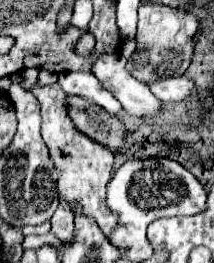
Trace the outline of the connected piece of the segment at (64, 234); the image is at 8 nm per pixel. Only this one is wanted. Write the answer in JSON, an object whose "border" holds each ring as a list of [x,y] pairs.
{"border":[[[62,201],[56,209],[56,213],[50,217],[50,225],[52,225],[52,233],[64,241],[64,245],[70,243],[72,235],[74,235],[74,215],[72,209],[66,201]]]}

